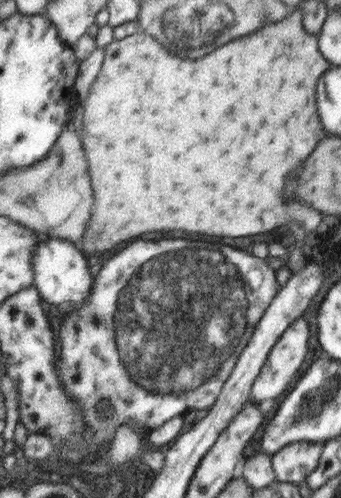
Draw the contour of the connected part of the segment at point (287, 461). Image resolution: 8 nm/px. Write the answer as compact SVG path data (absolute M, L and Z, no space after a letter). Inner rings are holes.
M290 443L271 454L271 467L276 481L300 482L314 470L321 458L323 443Z

